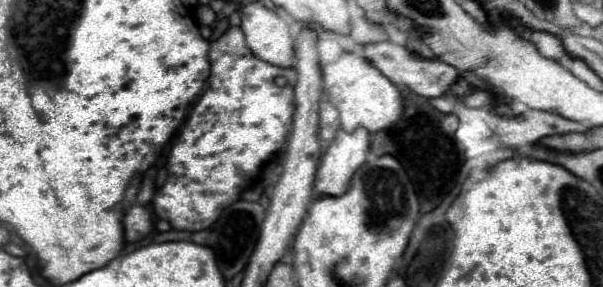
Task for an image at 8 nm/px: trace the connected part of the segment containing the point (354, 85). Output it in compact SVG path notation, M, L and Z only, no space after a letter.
M342 53L338 61L324 67L322 77L326 101L330 101L340 111L340 127L344 131L352 133L360 127L368 133L386 131L394 127L396 121L402 117L404 105L400 89L390 79L382 77L382 73L378 73L378 69L364 61L364 57L354 53Z

